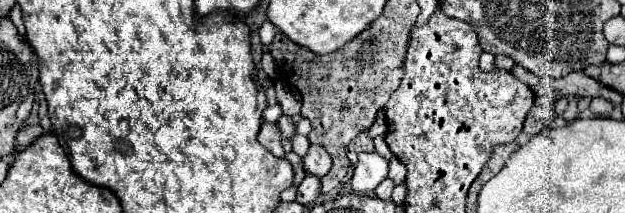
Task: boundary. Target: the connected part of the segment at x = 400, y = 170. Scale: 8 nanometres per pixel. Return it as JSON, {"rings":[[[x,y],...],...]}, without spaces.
{"rings":[[[396,157],[390,161],[390,173],[388,173],[388,177],[394,181],[394,185],[398,185],[398,183],[404,183],[404,175],[406,175],[406,167],[404,167],[404,163],[400,163]]]}

